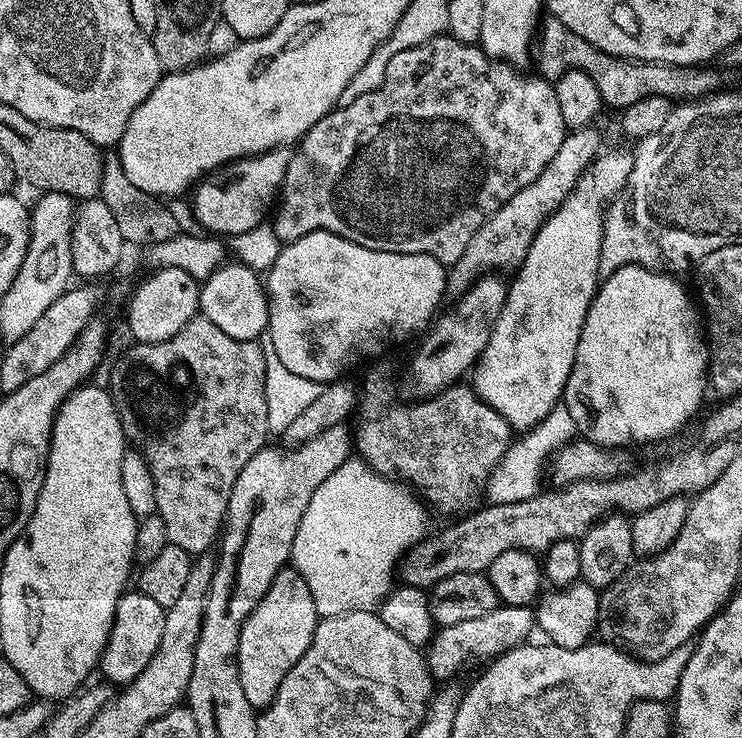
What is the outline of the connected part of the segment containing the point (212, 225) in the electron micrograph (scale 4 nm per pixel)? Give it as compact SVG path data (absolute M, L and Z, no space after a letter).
M287 147L271 148L270 151L259 152L256 156L232 160L208 173L191 193L192 212L196 215L197 222L206 228L204 230L220 238L263 225L277 199L280 184L284 181L289 155Z

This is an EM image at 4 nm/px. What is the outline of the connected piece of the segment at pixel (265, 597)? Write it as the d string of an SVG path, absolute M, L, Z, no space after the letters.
M281 568L274 582L270 582L270 590L262 594L262 602L258 602L258 606L254 606L246 618L238 638L238 678L252 708L263 710L270 702L274 702L274 694L278 694L282 678L286 678L294 662L298 662L298 658L310 650L317 623L314 598L310 598L310 586L306 586L295 568Z

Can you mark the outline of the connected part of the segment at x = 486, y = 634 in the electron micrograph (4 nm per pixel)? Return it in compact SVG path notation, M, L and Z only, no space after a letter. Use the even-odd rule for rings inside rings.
M504 604L490 610L490 614L482 614L482 618L470 618L466 622L454 622L454 626L443 626L433 635L426 645L426 663L428 672L433 681L444 682L447 676L472 664L475 660L491 661L502 652L509 652L518 644L523 644L529 639L528 636L534 632L534 612L527 604Z

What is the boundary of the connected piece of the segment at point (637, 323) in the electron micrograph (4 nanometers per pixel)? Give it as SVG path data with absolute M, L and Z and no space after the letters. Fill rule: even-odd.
M624 264L621 268L613 268L611 271L607 273L608 277L603 277L602 283L597 287L596 294L592 298L592 305L588 308L588 313L586 314L586 320L584 325L580 330L580 337L578 338L576 353L574 354L574 364L572 369L570 370L570 374L566 378L566 386L564 387L564 394L562 397L562 406L566 410L570 410L570 418L574 418L574 426L576 427L577 433L583 439L589 440L590 442L594 442L595 444L603 444L605 446L624 446L620 444L624 444L627 440L633 440L636 444L642 444L646 440L660 440L663 436L668 436L671 432L676 432L680 427L683 426L684 423L687 422L688 419L691 418L692 415L695 414L696 411L700 408L700 403L704 400L704 388L709 387L708 382L708 342L706 339L705 329L702 327L702 316L698 311L697 305L694 303L693 297L692 300L688 297L688 292L683 288L682 285L679 284L678 281L675 280L672 276L667 276L664 273L664 270L657 270L655 268L643 268L641 264Z

